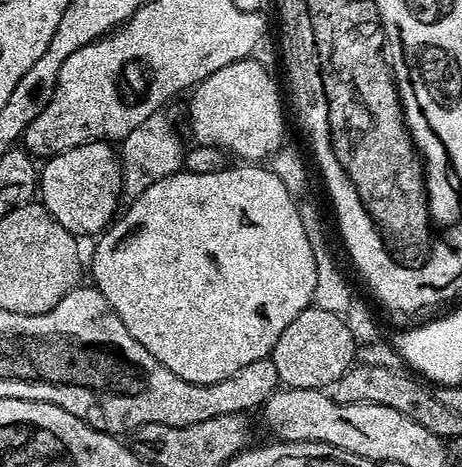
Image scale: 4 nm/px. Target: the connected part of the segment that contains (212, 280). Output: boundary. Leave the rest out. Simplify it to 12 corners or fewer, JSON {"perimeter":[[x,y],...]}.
{"perimeter":[[271,168],[179,171],[95,240],[93,288],[188,383],[313,302]]}

